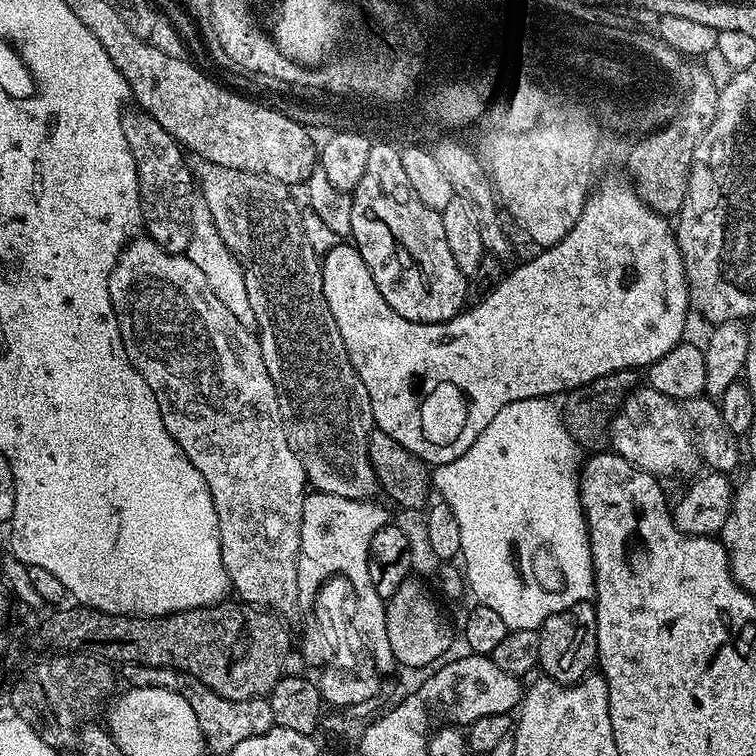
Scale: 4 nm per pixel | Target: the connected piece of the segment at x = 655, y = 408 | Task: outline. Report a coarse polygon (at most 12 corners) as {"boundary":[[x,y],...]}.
{"boundary":[[637,387],[612,419],[610,448],[654,477],[702,461],[681,405]]}

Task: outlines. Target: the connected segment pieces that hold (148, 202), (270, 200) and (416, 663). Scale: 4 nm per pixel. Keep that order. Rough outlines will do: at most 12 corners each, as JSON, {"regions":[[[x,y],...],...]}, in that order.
{"regions":[[[125,111],[143,227],[162,250],[192,241],[194,172],[153,116]],[[289,185],[198,192],[244,266],[288,441],[318,492],[371,501],[370,394]],[[409,578],[386,602],[397,665],[434,665],[453,625],[437,597]]]}

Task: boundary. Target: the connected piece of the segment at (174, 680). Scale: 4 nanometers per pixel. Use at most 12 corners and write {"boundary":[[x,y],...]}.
{"boundary":[[126,664],[128,688],[182,694],[209,753],[274,726],[267,699],[231,700],[177,668]]}

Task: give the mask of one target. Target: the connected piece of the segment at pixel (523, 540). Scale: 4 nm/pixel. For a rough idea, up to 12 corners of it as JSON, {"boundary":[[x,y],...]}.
{"boundary":[[510,402],[430,476],[509,630],[596,594],[582,449]]}

